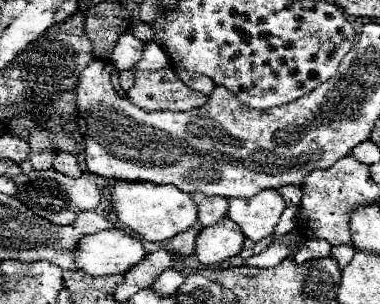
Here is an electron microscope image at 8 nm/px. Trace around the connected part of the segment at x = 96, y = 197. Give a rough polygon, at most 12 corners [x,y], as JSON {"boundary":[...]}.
{"boundary":[[33,170],[17,198],[53,224],[95,210],[101,192],[81,178]]}

